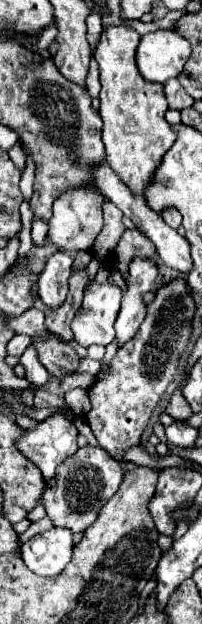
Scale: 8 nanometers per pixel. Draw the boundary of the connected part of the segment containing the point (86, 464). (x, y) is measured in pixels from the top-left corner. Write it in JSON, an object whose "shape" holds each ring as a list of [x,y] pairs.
{"shape":[[[98,446],[78,448],[66,462],[58,466],[56,476],[48,480],[42,494],[42,504],[46,506],[54,526],[64,526],[72,532],[84,532],[96,520],[100,508],[116,494],[122,476],[122,466],[110,454],[106,454],[106,450]]]}

